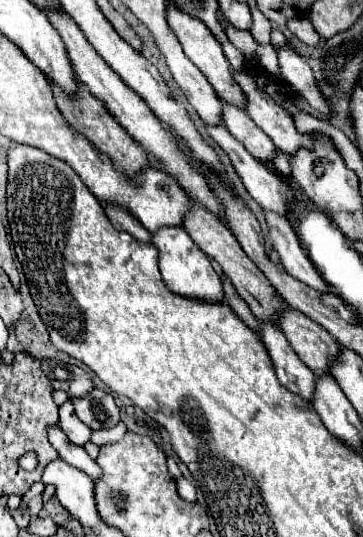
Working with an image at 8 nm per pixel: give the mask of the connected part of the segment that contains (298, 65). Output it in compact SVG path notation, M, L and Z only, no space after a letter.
M290 46L276 48L276 54L278 54L282 80L288 82L300 96L304 96L312 108L326 114L328 104L324 102L324 98L316 86L314 74L312 74L310 66L306 64L306 60L302 56L298 56Z

